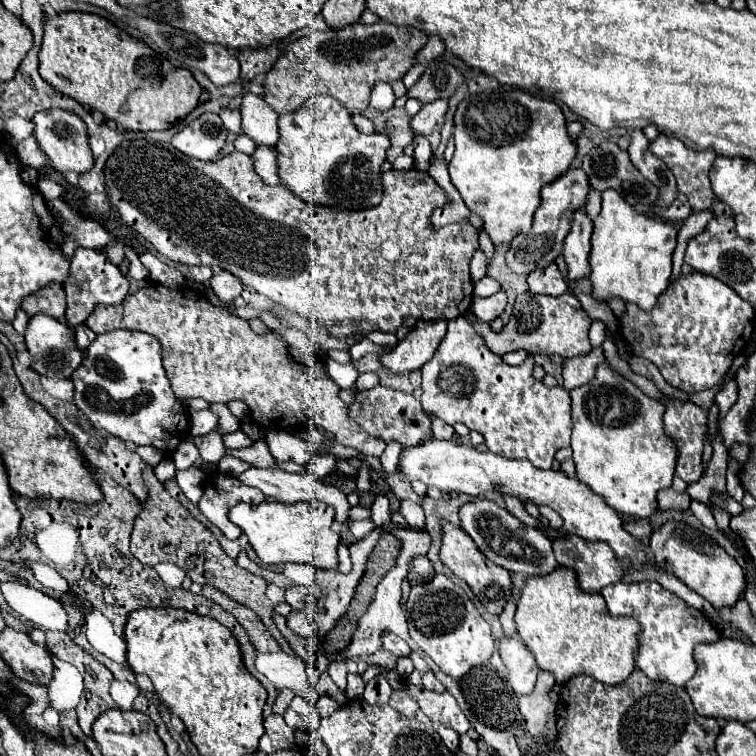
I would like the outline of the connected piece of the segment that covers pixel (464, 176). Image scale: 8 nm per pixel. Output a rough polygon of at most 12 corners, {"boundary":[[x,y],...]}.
{"boundary":[[468,94],[452,184],[494,244],[578,152],[562,108]]}

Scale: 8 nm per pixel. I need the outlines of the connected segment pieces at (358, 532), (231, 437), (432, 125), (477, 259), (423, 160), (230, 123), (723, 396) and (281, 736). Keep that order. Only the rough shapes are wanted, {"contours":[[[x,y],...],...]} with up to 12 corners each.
{"contours":[[[352,522],[350,532],[356,540],[368,536],[376,524],[368,522]],[[230,432],[224,438],[226,448],[246,448],[252,440],[240,432]],[[438,98],[412,116],[416,134],[440,132],[450,104]],[[478,248],[470,258],[472,280],[486,274],[486,254]],[[424,136],[412,140],[414,168],[428,170],[432,148]],[[240,110],[220,112],[224,126],[234,134],[244,134]],[[730,378],[716,394],[720,416],[738,398],[736,380]],[[278,714],[264,718],[274,750],[294,746],[294,730]]]}

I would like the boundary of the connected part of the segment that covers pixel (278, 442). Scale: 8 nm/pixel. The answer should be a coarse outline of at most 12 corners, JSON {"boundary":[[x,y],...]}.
{"boundary":[[268,432],[266,442],[280,462],[308,464],[316,446],[286,432]]}

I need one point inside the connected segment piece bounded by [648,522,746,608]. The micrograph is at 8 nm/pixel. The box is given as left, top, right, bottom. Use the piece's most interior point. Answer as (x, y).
(694, 558)

